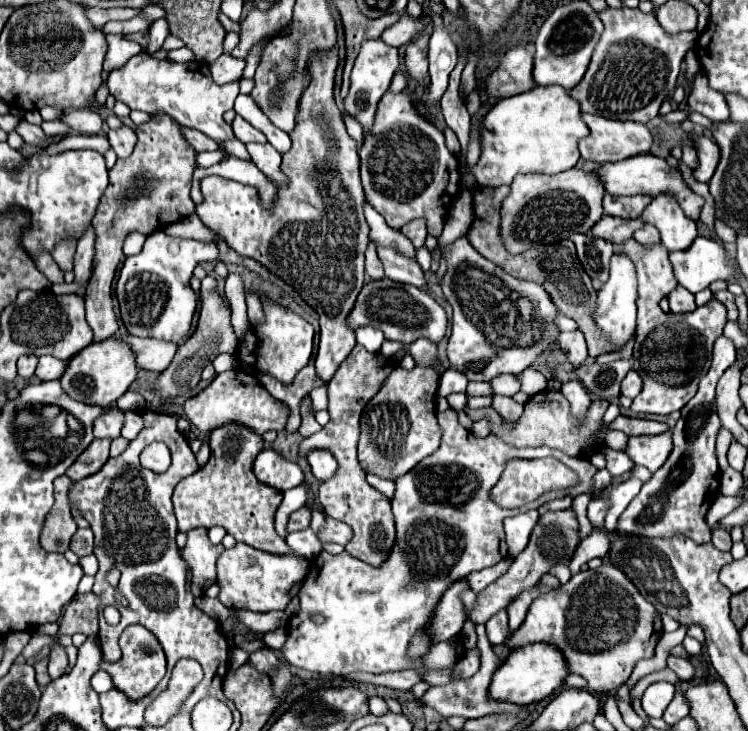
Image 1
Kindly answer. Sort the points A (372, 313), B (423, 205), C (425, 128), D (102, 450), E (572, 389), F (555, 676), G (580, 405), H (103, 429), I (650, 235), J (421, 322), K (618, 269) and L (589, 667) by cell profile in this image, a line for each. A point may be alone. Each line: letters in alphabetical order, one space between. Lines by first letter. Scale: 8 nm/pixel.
A J
B C
D
E G
F
H
I
K
L

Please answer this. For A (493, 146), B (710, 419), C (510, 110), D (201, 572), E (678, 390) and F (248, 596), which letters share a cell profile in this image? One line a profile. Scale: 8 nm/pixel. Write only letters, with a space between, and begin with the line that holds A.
A C
B
D
E
F

